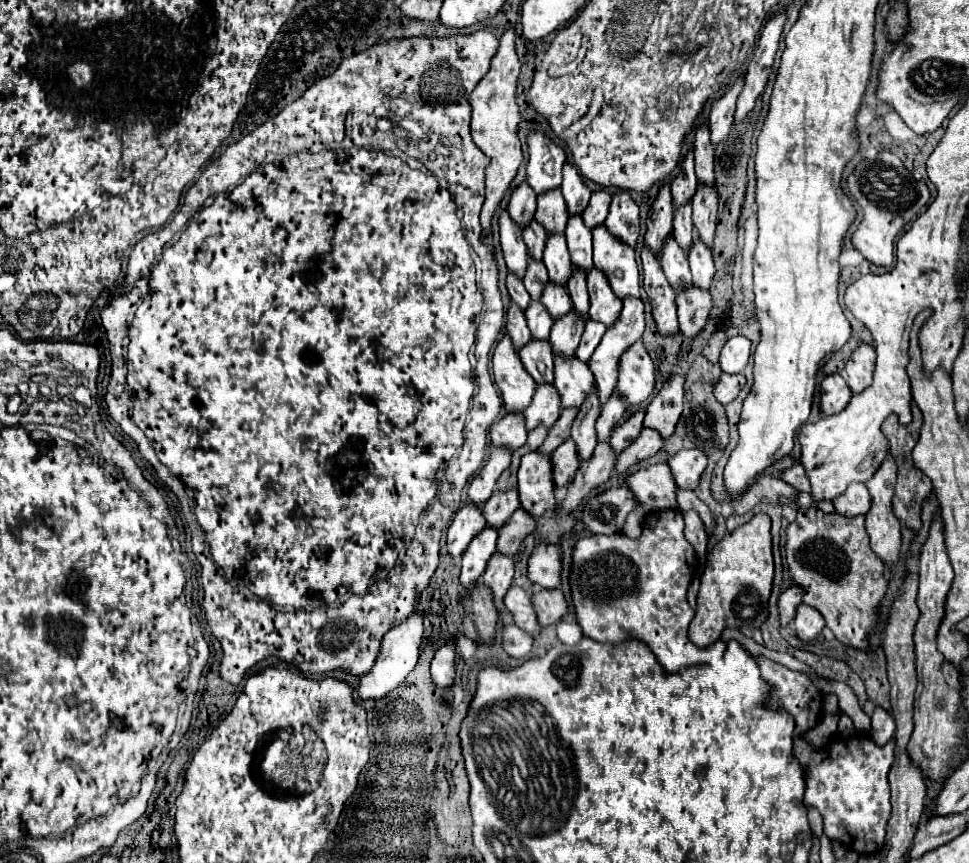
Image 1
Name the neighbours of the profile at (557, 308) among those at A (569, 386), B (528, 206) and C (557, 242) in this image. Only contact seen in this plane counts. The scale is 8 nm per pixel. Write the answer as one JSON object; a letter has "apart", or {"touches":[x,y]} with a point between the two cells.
{"A":"apart","B":"apart","C":{"touches":[556,283]}}

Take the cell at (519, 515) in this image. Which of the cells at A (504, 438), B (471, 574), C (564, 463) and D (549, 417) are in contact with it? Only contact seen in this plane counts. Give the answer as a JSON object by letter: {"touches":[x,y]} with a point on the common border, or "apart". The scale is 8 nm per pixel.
{"A":"apart","B":{"touches":[497,540]},"C":"apart","D":"apart"}

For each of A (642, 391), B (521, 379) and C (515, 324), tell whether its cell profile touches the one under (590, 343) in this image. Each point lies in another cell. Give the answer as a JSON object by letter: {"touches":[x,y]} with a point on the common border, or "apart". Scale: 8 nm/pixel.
{"A":"apart","B":"apart","C":"apart"}

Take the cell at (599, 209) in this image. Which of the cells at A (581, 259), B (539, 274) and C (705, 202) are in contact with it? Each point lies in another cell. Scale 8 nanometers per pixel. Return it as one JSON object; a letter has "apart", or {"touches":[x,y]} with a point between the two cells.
{"A":{"touches":[583,222]},"B":"apart","C":"apart"}

